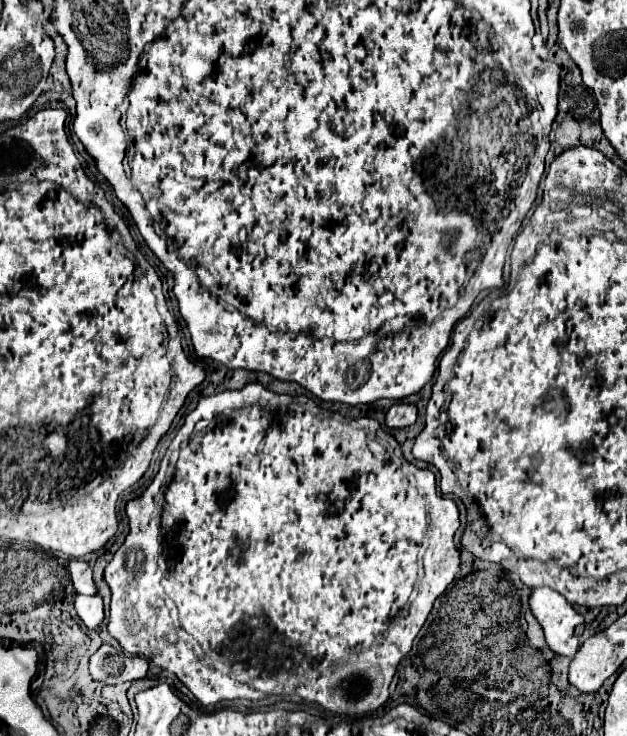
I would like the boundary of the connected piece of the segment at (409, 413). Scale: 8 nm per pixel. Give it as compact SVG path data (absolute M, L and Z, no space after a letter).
M393 404L387 412L387 426L389 428L401 428L409 426L417 420L417 406L415 404Z

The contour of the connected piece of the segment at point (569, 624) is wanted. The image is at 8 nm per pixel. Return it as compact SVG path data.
M533 588L529 608L545 632L547 646L559 654L573 658L579 648L579 636L585 630L585 620L573 606L551 588Z

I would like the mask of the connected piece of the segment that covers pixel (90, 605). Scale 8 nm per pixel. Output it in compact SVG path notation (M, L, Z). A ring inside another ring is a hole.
M77 594L73 606L75 606L77 616L85 622L87 628L95 630L103 622L103 600L99 594L95 594L95 596Z

